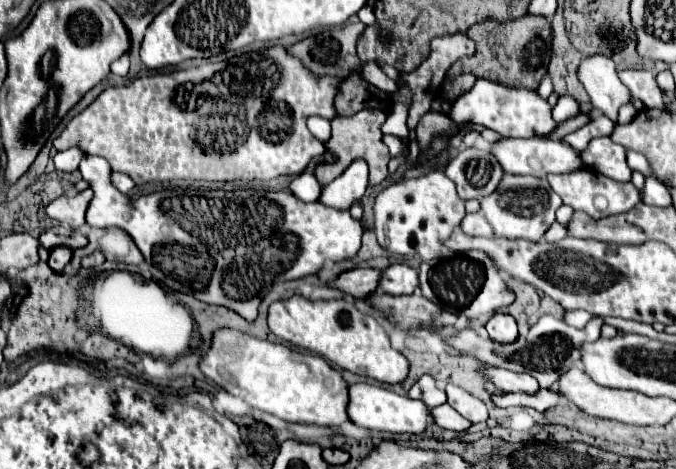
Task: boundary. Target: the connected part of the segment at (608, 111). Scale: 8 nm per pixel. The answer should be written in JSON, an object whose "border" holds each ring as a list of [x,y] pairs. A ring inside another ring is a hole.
{"border":[[[592,55],[580,63],[578,77],[586,87],[594,109],[604,113],[618,125],[618,109],[632,101],[628,87],[618,79],[612,59],[604,55]]]}

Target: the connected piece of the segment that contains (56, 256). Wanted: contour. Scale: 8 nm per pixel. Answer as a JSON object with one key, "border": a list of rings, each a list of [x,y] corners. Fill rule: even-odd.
{"border":[[[60,245],[60,247],[50,249],[50,259],[48,259],[48,265],[50,265],[56,273],[60,273],[60,271],[64,269],[64,265],[66,265],[70,259],[72,259],[72,249],[70,249],[70,247]]]}

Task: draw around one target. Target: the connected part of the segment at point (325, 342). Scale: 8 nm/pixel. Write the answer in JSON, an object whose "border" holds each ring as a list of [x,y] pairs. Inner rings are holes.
{"border":[[[302,295],[274,301],[268,311],[268,327],[280,339],[308,349],[326,361],[332,361],[340,369],[352,371],[362,377],[376,379],[380,383],[402,383],[408,375],[406,357],[392,349],[386,331],[378,319],[370,313],[362,313],[354,303],[346,299],[338,301],[310,301]]]}

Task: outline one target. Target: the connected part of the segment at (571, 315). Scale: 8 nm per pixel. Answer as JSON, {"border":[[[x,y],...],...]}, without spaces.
{"border":[[[566,311],[566,323],[572,327],[584,327],[590,319],[592,315],[586,311]]]}

